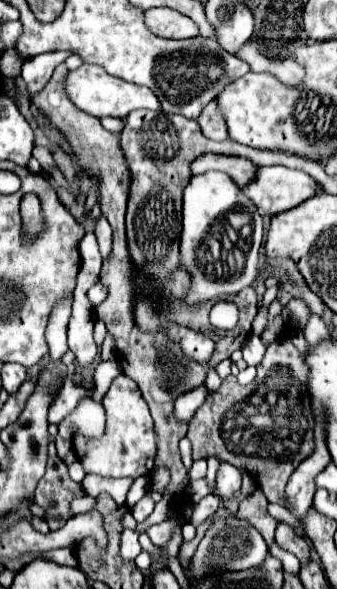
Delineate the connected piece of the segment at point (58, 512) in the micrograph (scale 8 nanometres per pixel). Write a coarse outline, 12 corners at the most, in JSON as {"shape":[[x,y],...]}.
{"shape":[[51,443],[47,471],[33,497],[51,531],[73,517],[83,495]]}

